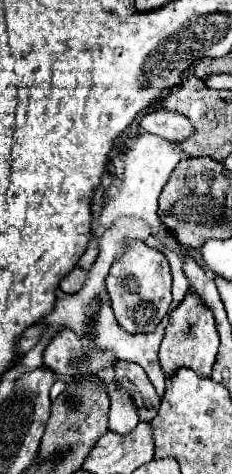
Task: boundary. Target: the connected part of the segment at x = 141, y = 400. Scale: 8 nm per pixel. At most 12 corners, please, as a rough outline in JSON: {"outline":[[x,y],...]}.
{"outline":[[118,360],[114,382],[130,392],[140,422],[154,420],[160,398],[138,364]]}

